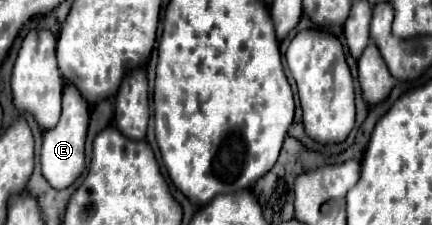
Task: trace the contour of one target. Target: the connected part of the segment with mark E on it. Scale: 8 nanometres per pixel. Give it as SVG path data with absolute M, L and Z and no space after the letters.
M67 85L63 91L63 113L61 113L59 123L57 127L43 133L41 169L43 169L43 177L49 181L53 189L69 187L83 173L87 125L89 125L89 105L73 85Z

